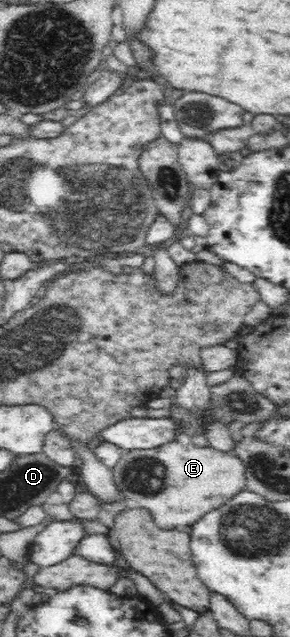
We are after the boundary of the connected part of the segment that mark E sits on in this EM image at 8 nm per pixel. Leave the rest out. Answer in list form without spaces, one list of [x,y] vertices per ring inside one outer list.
[[[173,442],[149,451],[125,452],[112,472],[122,495],[134,505],[149,509],[155,523],[165,530],[193,525],[203,515],[223,507],[237,493],[247,490],[245,465],[233,450],[220,451],[192,443]]]

